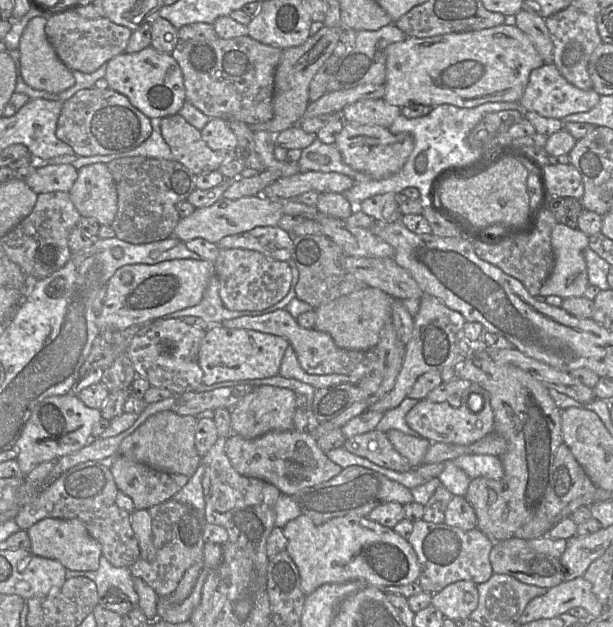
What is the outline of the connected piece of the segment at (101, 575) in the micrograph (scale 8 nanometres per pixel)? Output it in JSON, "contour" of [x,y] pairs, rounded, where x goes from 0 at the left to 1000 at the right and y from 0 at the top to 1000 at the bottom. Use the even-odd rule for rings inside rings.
{"contour":[[[165,885],[157,911],[122,911],[108,907],[108,922],[140,920],[158,935],[160,963],[179,939],[194,939],[210,955],[217,968],[227,968],[227,952],[219,939],[217,919],[210,906],[188,904]]]}

